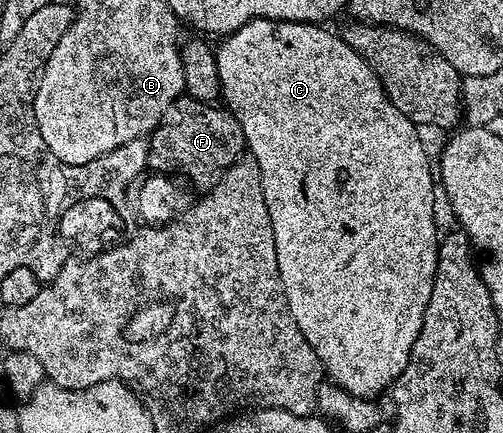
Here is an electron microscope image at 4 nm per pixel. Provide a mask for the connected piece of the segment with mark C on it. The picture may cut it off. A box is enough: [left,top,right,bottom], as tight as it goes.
[215,19,439,399]

